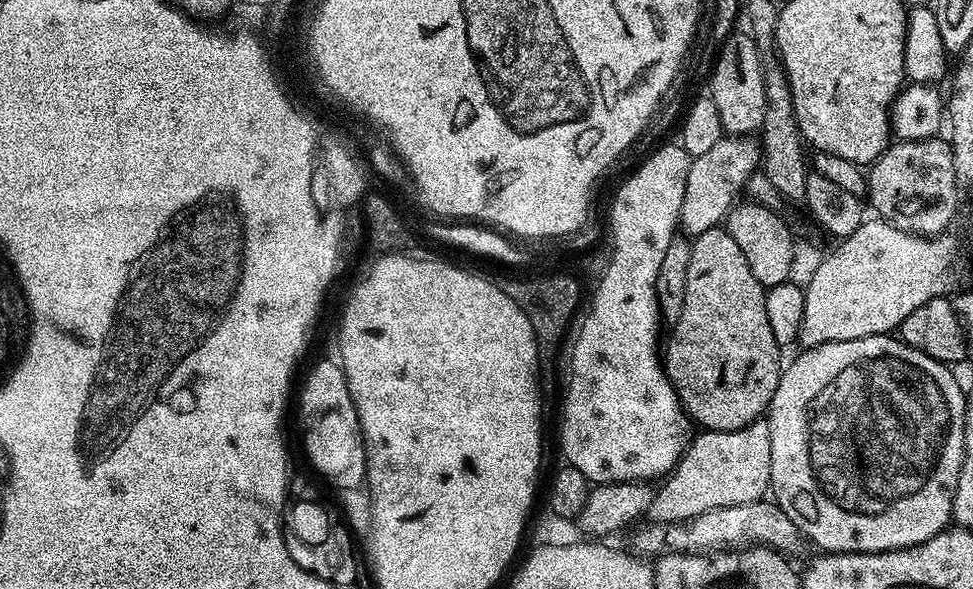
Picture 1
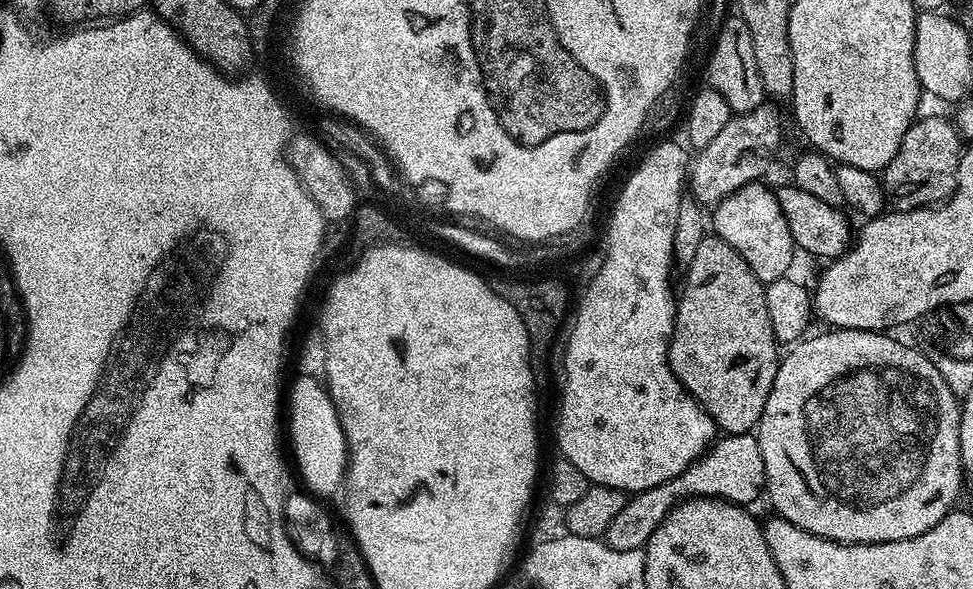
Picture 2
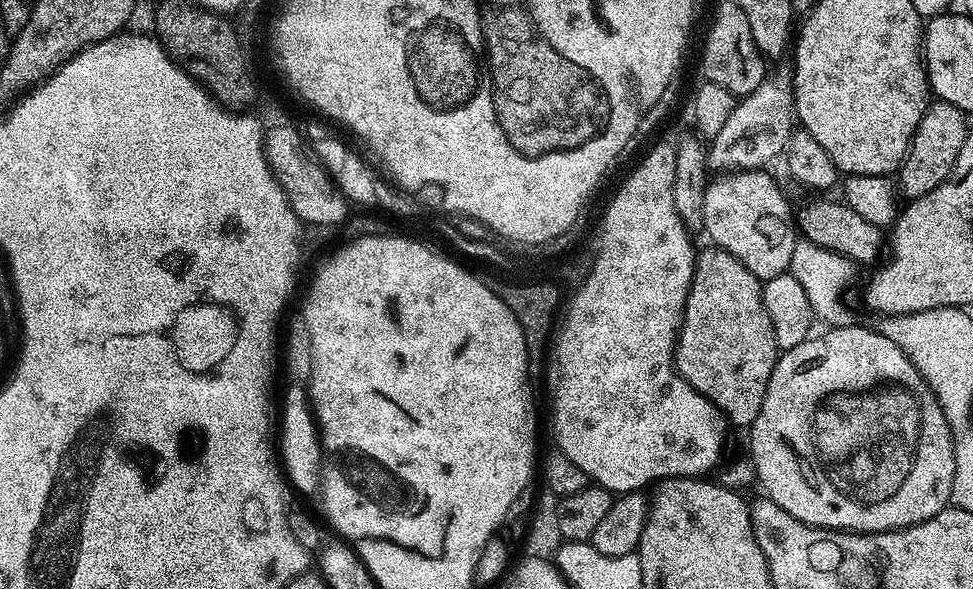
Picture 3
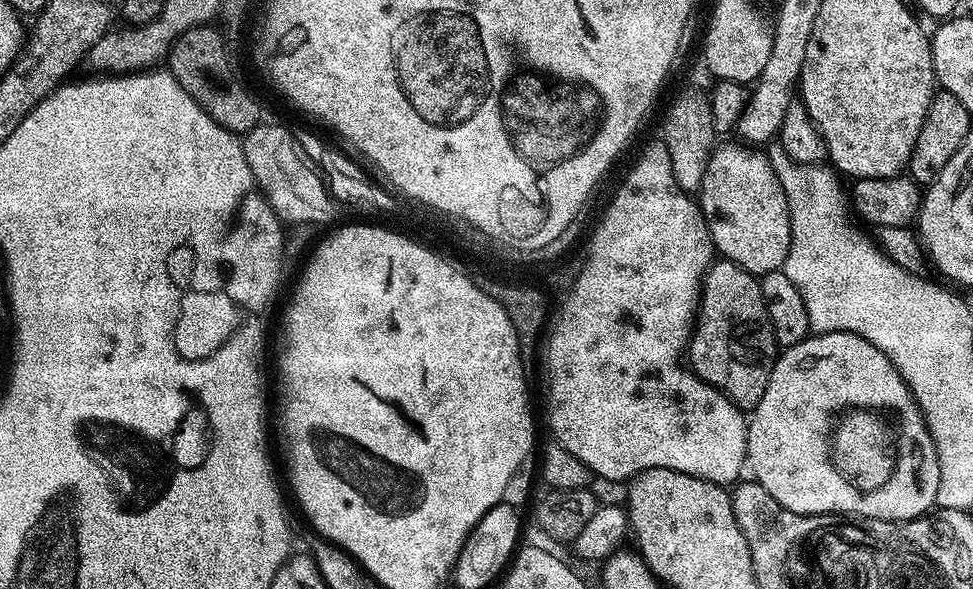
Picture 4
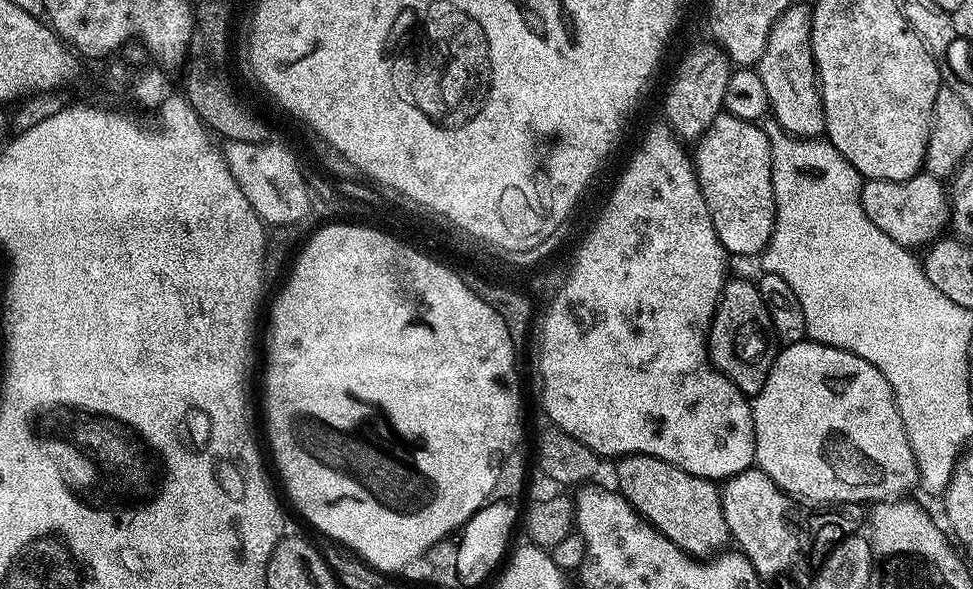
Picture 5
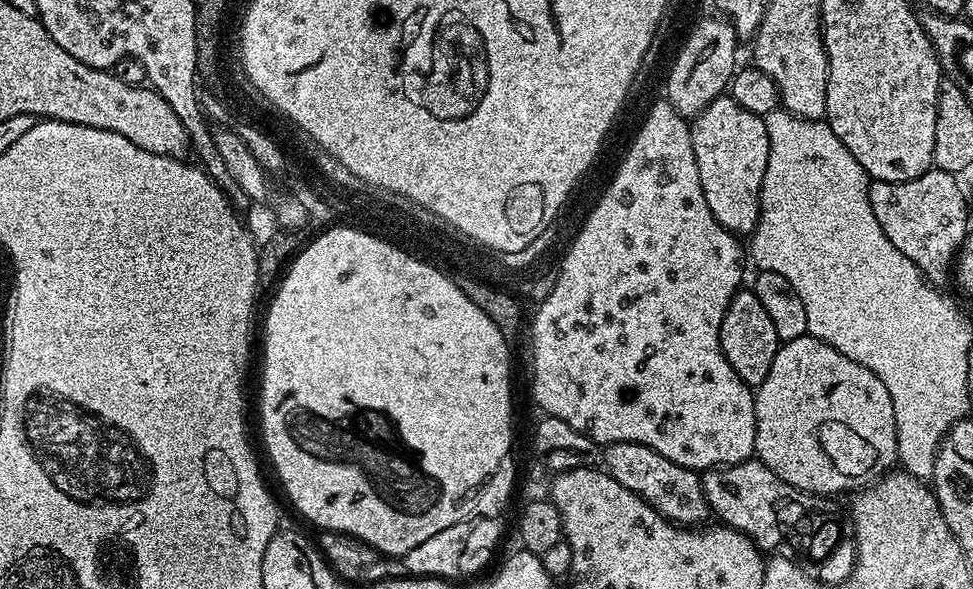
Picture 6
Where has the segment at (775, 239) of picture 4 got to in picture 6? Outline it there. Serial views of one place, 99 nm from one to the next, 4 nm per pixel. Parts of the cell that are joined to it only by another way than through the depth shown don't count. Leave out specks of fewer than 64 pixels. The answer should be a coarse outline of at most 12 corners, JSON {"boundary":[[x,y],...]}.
{"boundary":[[725,94],[690,127],[706,206],[755,232],[764,117]]}

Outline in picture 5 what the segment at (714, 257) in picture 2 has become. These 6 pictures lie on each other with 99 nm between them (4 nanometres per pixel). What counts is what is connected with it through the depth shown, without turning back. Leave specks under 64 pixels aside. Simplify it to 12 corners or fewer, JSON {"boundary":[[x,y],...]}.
{"boundary":[[729,279],[708,358],[744,395],[766,386],[778,341],[755,283]]}

